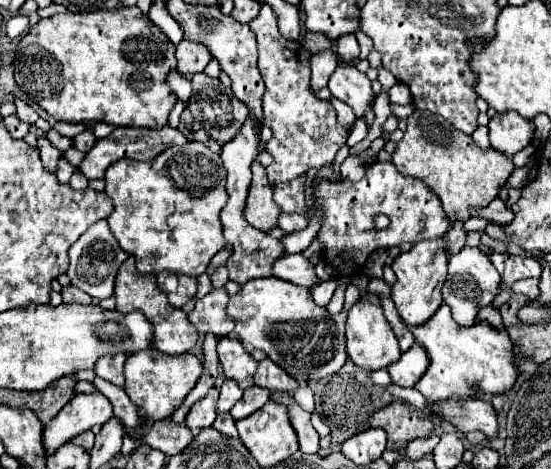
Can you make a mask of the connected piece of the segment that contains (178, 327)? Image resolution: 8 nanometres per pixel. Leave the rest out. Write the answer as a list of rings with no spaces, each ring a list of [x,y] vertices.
[[[129,257],[119,273],[117,273],[117,279],[115,279],[115,309],[119,313],[131,313],[131,311],[143,311],[145,317],[155,325],[153,329],[153,341],[151,341],[151,347],[153,349],[159,349],[161,353],[167,353],[167,355],[183,355],[183,353],[189,353],[195,343],[197,343],[197,329],[195,325],[187,319],[187,315],[183,313],[183,309],[173,309],[167,301],[167,295],[157,287],[157,279],[155,275],[141,275],[137,269],[135,269],[135,259]]]

